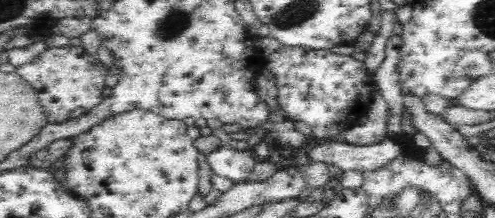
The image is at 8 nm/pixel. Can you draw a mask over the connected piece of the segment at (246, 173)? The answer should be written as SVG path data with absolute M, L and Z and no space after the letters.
M224 146L207 155L207 161L214 174L218 174L234 184L250 181L252 169L257 163L252 151L237 151Z

